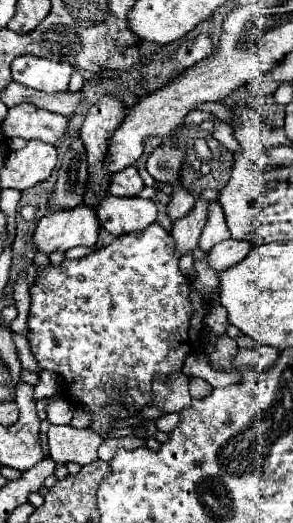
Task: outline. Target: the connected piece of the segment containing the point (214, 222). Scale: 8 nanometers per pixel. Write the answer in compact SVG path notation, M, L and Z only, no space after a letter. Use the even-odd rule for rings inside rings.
M212 201L210 203L210 219L208 219L208 223L206 223L206 227L204 227L202 235L200 235L198 247L208 253L216 243L226 241L226 239L230 239L230 231L226 227L226 219L224 219L222 207L220 207L220 203Z

